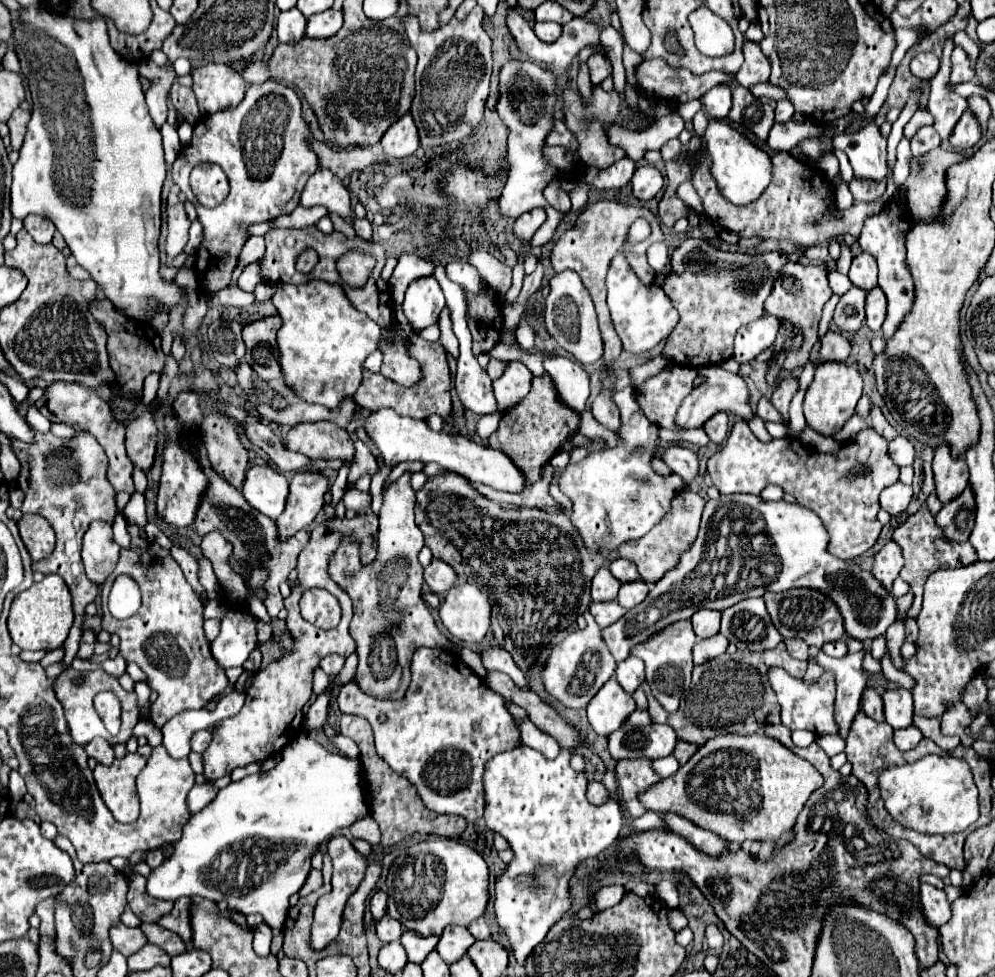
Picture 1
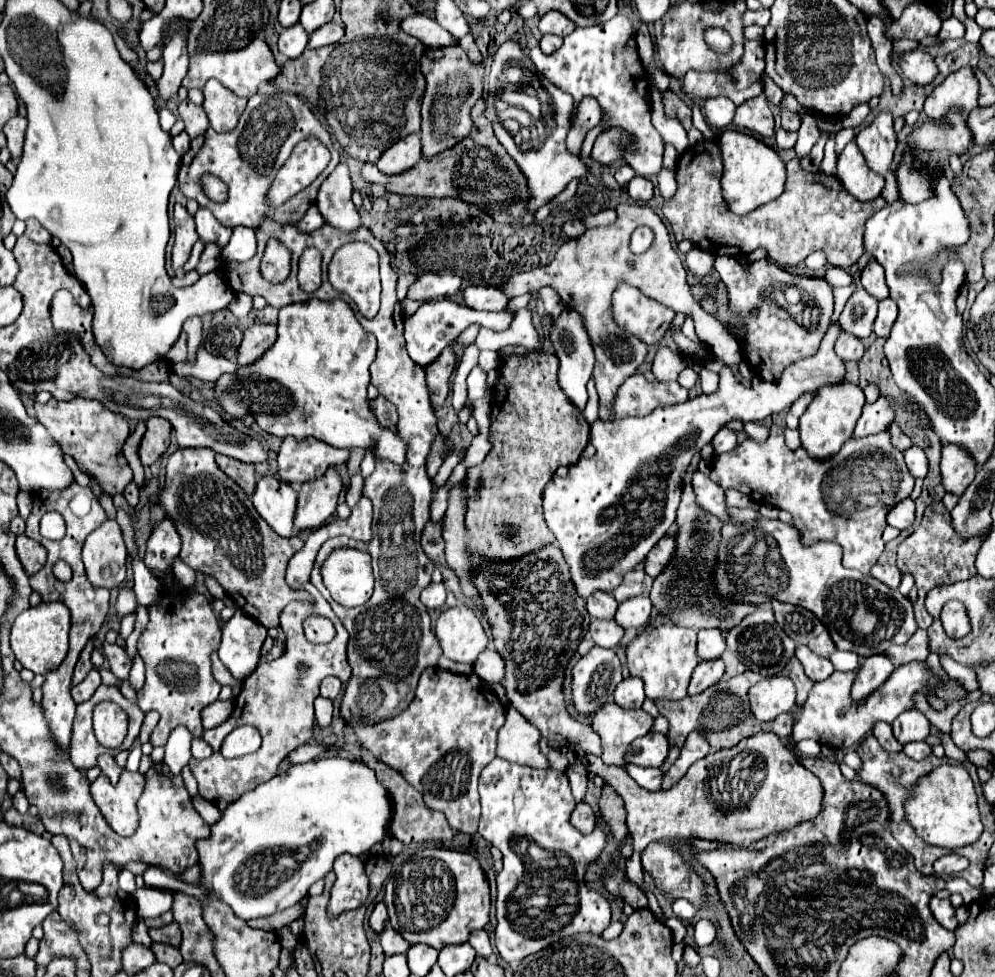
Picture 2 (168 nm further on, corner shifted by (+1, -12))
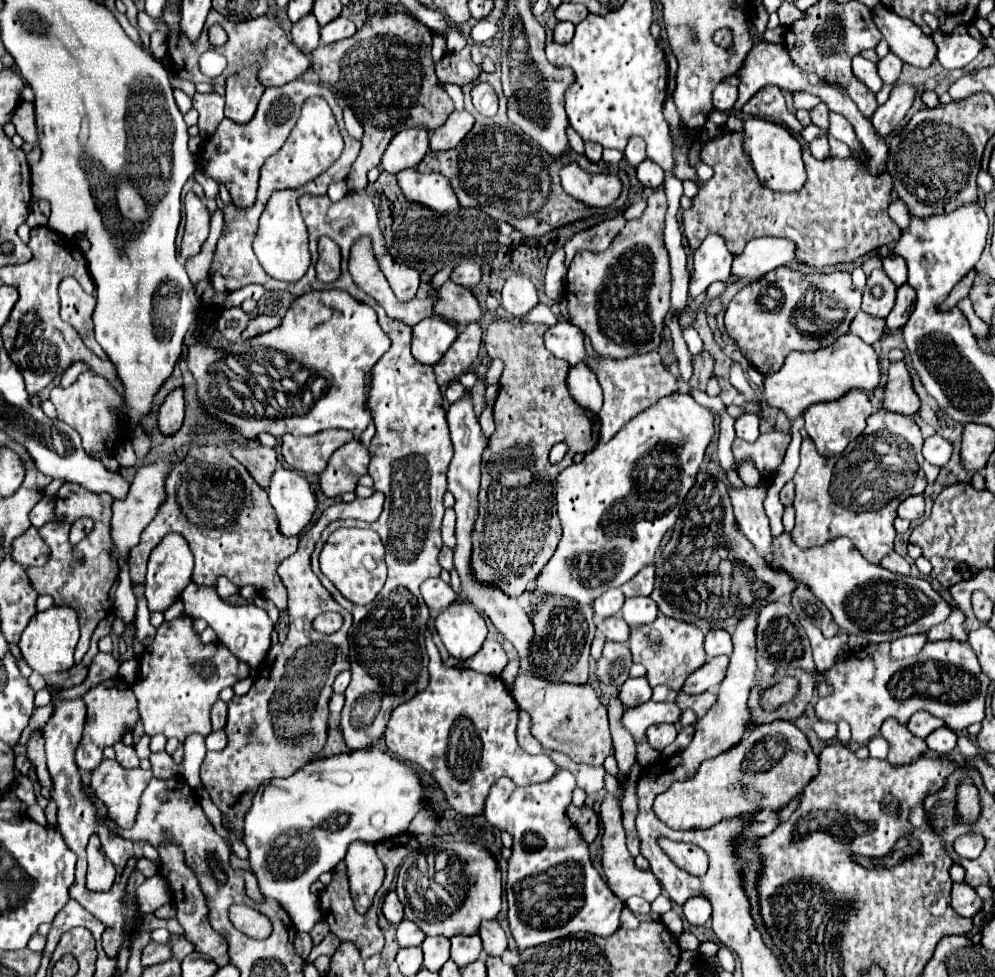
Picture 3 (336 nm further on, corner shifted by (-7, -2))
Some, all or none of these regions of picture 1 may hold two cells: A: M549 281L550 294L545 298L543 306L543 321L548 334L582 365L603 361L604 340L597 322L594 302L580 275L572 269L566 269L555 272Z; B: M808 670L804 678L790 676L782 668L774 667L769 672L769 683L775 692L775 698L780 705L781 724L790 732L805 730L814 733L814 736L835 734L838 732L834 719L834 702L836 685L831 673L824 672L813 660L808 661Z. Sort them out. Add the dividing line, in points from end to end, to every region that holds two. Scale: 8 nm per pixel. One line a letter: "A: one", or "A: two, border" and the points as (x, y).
A: one
B: two, border (824, 672), (812, 683), (804, 682), (802, 678)

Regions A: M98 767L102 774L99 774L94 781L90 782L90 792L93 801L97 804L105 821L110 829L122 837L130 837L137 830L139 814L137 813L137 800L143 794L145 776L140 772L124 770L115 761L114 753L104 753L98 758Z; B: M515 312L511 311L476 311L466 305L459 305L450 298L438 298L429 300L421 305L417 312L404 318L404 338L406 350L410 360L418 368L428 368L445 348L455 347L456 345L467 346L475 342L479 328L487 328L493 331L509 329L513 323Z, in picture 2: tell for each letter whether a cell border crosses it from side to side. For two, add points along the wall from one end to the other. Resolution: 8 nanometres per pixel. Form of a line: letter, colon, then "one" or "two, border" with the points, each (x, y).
A: two, border (124, 770), (114, 784), (102, 774)
B: two, border (480, 326), (472, 323), (449, 345)

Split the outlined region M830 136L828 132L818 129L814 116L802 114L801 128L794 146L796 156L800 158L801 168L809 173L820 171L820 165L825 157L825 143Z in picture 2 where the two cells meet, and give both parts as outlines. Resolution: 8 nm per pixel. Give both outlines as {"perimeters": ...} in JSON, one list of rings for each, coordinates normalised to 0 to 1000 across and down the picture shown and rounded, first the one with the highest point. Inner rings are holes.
{"perimeters":[[[[807,116],[805,131],[798,149],[800,160],[805,163],[813,159],[816,150],[823,144],[823,140],[825,140],[825,133],[822,132],[821,123],[818,119]]],[[[825,134],[823,144],[821,144],[821,146],[819,146],[819,148],[816,150],[813,159],[810,159],[810,161],[804,163],[805,172],[813,177],[820,177],[821,175],[824,175],[824,169],[827,161],[829,161],[829,146],[831,146],[834,139],[835,138],[832,135]]]]}

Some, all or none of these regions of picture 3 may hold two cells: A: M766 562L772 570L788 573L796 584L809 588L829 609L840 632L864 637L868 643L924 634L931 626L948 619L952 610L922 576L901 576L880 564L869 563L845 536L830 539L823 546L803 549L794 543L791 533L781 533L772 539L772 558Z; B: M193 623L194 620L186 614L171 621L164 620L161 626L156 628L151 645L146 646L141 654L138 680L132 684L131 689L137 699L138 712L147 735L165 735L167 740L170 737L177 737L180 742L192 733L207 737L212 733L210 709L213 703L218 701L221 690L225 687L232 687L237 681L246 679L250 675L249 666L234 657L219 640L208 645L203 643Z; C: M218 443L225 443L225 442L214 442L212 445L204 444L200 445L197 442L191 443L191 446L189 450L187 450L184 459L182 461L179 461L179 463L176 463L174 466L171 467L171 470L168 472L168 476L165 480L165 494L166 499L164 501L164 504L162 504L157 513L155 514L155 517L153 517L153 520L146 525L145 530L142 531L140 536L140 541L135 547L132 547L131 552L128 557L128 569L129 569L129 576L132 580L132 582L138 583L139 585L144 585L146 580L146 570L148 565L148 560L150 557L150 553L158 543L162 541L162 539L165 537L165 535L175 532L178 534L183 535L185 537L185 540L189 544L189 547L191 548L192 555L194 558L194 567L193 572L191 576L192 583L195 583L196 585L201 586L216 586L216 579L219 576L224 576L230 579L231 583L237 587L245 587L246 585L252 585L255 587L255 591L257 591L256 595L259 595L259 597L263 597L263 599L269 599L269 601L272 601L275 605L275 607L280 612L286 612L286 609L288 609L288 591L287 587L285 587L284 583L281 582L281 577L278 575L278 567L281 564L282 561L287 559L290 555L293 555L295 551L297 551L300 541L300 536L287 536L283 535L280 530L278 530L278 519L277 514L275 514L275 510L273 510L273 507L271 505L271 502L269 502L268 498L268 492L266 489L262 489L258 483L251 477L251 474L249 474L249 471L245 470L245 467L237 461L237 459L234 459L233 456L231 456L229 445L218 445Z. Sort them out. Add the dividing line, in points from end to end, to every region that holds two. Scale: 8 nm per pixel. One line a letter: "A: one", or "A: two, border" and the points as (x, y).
A: one
B: one
C: one

